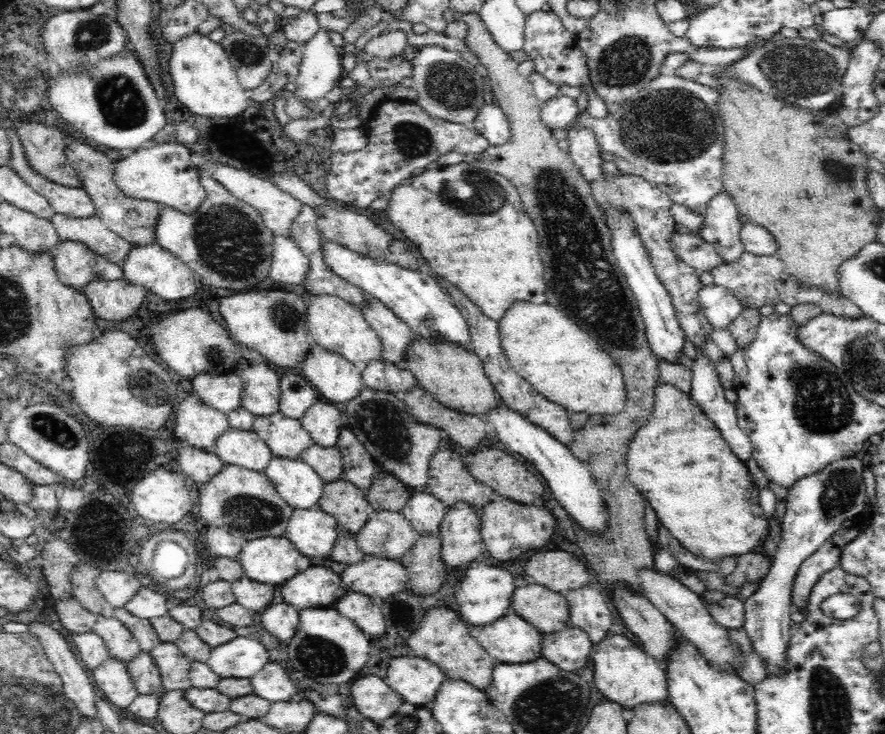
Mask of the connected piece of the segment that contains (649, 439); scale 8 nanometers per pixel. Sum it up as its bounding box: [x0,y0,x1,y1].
[626,378,770,564]

